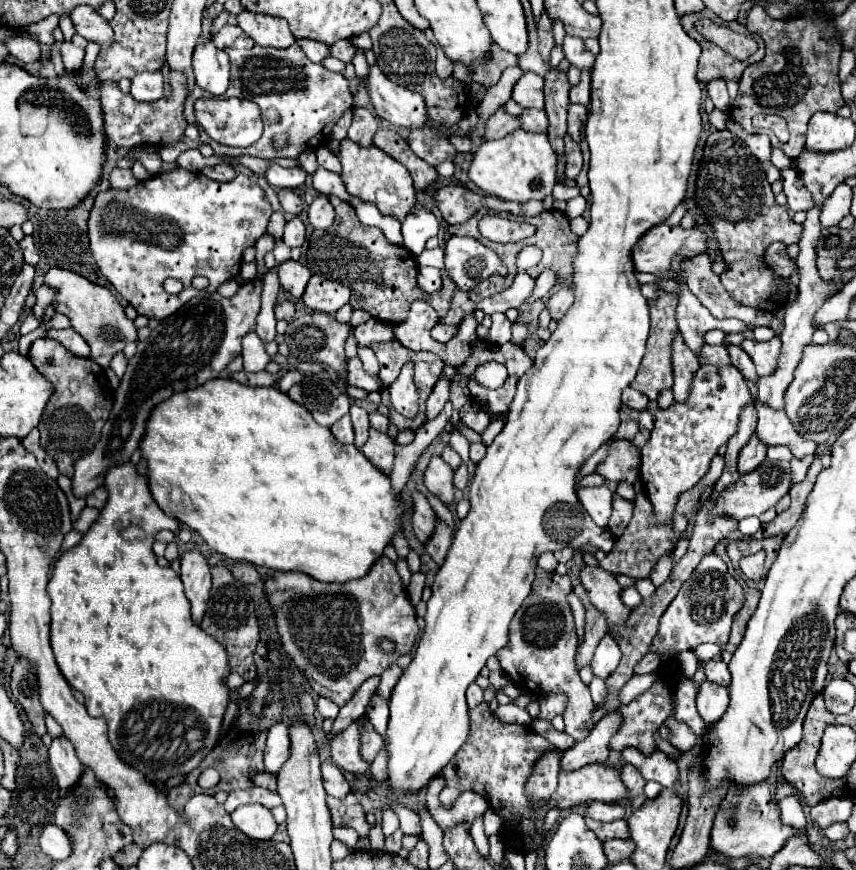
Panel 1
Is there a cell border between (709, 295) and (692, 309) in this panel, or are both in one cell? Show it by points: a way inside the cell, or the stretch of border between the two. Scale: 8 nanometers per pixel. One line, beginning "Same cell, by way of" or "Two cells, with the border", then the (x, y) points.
Two cells, with the border (682, 284), (690, 289), (690, 292), (700, 300), (714, 318), (718, 320), (740, 319), (747, 325), (752, 326)

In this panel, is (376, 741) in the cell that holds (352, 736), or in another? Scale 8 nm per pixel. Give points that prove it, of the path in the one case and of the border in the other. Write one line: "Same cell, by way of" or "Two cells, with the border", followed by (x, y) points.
Two cells, with the border (366, 722), (365, 726), (363, 727), (361, 753), (362, 756), (369, 763), (371, 763)

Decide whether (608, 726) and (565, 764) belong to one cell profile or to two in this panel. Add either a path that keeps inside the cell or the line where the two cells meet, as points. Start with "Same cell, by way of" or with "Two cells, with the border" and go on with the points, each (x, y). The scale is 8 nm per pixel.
Same cell, by way of (586, 747)

